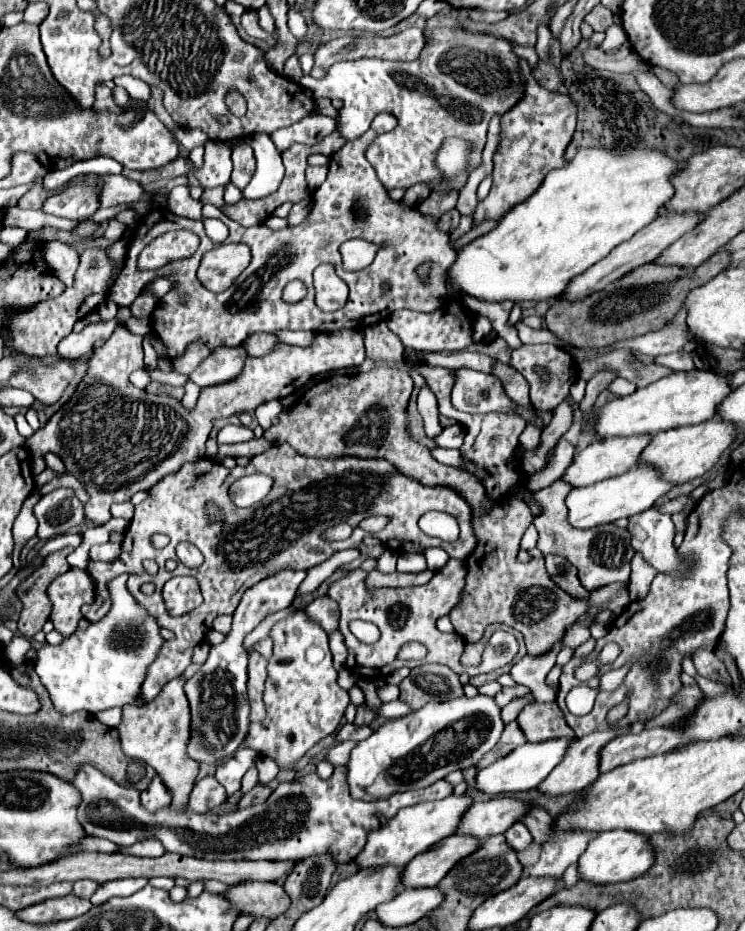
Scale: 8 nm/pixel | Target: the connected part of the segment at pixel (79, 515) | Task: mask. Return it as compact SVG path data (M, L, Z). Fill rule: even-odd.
M56 489L44 495L34 507L34 517L38 521L38 537L42 541L62 535L72 527L80 527L86 519L84 505L70 489Z

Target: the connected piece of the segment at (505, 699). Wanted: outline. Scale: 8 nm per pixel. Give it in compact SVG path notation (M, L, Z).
M517 685L515 687L503 687L502 690L494 697L497 705L500 708L506 706L509 702L517 697L521 697L528 693L529 689L523 685Z

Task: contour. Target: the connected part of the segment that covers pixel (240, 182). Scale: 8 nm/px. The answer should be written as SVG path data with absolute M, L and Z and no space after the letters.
M240 143L232 149L232 163L234 163L234 171L230 181L238 189L244 189L250 183L250 177L254 175L254 153L248 143Z

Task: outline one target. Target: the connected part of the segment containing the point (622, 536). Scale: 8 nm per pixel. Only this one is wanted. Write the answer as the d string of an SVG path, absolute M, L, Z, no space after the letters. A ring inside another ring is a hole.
M556 479L552 485L546 489L534 493L536 501L542 503L542 513L532 521L538 529L538 549L548 555L548 553L558 553L566 557L576 569L580 583L588 591L596 591L604 585L610 583L620 583L628 581L630 577L630 561L634 557L634 549L630 545L630 533L628 529L620 529L616 525L596 525L594 529L574 529L566 521L566 505L564 499L570 493L570 485L566 485L560 479Z

